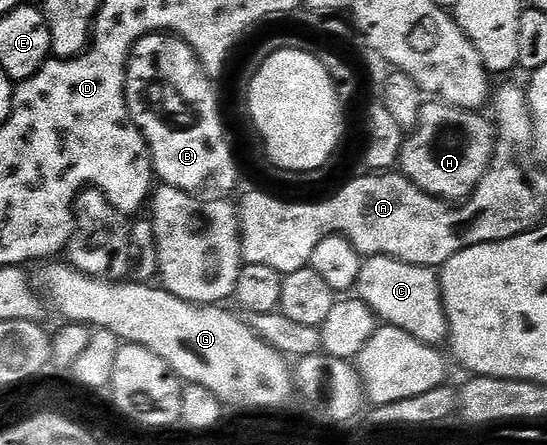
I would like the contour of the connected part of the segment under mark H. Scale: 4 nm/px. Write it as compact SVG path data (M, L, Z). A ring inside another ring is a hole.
M439 99L425 100L418 115L418 123L404 138L398 162L399 172L409 177L422 191L431 197L441 198L449 203L459 203L470 196L478 187L482 175L492 166L492 152L496 146L496 135L491 120L484 118L483 112L463 109L457 105L447 105Z

